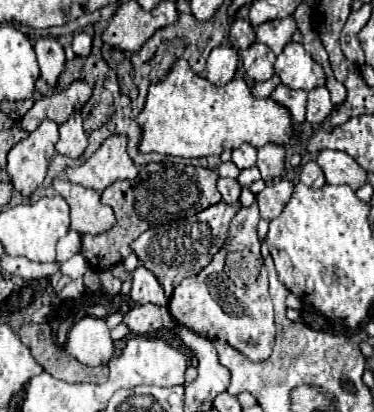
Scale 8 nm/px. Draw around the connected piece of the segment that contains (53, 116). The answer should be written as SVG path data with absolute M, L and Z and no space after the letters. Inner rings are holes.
M75 80L65 90L37 100L33 108L27 110L25 116L21 118L21 128L33 132L45 118L63 124L75 110L85 106L89 98L91 98L91 86L83 80Z

